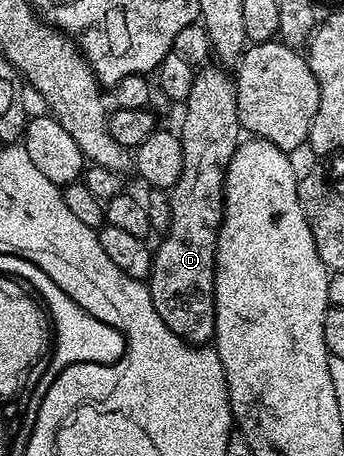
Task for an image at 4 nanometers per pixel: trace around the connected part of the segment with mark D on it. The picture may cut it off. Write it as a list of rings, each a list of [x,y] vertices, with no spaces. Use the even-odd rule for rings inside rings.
[[[204,67],[196,74],[194,87],[184,109],[184,122],[178,128],[182,147],[182,171],[180,178],[170,190],[170,223],[163,234],[164,242],[155,246],[152,255],[152,274],[146,284],[158,315],[179,337],[189,343],[208,343],[216,335],[216,300],[214,279],[216,278],[216,240],[224,218],[224,173],[237,146],[242,140],[240,114],[236,112],[236,83],[220,69]]]

